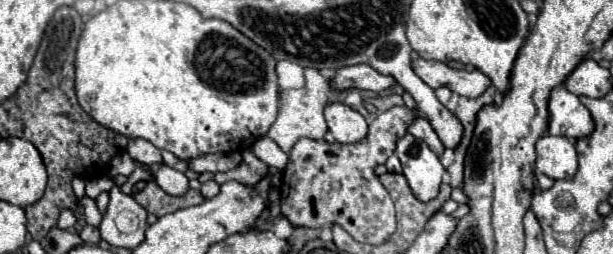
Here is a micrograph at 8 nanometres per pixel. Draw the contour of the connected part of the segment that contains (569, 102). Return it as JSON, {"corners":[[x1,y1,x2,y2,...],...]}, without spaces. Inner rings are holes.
{"corners":[[554,87,548,99,548,133,562,135,568,139,580,139,594,129,590,111,580,103,580,99,566,91,564,87]]}

